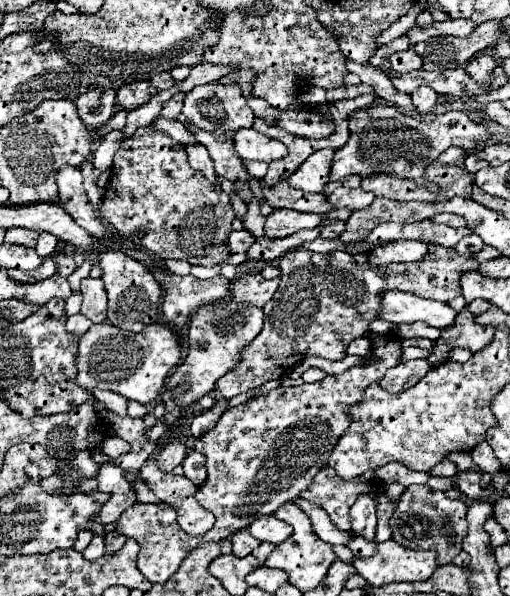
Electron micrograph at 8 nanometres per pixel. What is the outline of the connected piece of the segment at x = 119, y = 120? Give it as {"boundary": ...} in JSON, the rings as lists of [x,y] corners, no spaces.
{"boundary":[[[125,108],[119,110],[119,112],[115,112],[115,116],[111,118],[111,122],[97,130],[95,138],[101,138],[101,136],[105,136],[105,134],[111,132],[111,130],[123,130],[123,128],[125,128],[125,120],[127,120],[127,114],[129,114],[129,110],[125,110]]]}

